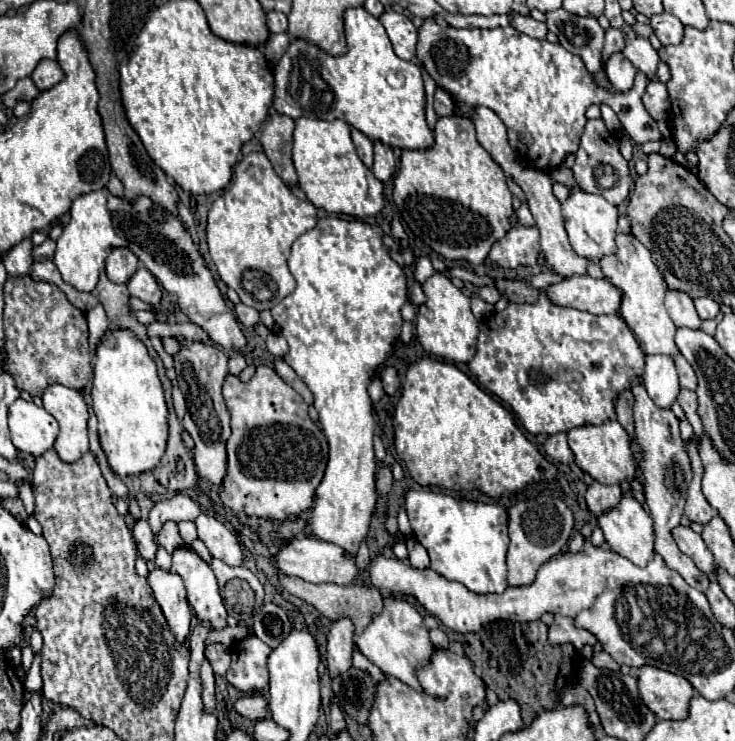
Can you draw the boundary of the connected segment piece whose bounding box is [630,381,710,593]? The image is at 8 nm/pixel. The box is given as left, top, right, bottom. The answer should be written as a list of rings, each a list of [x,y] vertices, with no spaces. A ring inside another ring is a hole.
[[[636,381],[630,391],[636,397],[634,403],[634,421],[636,421],[636,441],[642,445],[644,449],[644,461],[640,465],[642,469],[642,477],[644,477],[644,491],[646,491],[646,505],[650,507],[650,515],[654,519],[654,531],[656,531],[656,553],[662,555],[662,559],[666,561],[666,565],[670,569],[674,569],[676,573],[680,573],[684,577],[684,581],[698,589],[698,591],[706,591],[710,585],[710,577],[700,571],[696,567],[696,563],[686,557],[678,545],[674,543],[670,531],[680,523],[680,517],[684,513],[684,503],[686,503],[686,489],[690,485],[692,479],[692,471],[690,471],[690,459],[688,453],[684,451],[684,443],[680,439],[680,427],[678,427],[678,419],[670,408],[660,408],[654,405],[654,401],[648,397],[644,385],[640,381]]]

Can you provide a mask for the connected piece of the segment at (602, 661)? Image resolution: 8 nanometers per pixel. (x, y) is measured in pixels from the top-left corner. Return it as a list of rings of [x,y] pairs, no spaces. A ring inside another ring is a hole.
[[[604,651],[602,653],[594,653],[594,657],[592,657],[592,663],[596,665],[596,667],[600,667],[600,669],[610,669],[610,671],[620,671],[620,665],[610,657],[610,655],[606,655]]]

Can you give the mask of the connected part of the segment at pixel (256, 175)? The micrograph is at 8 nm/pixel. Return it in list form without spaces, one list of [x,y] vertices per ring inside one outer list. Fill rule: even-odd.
[[[254,151],[254,153],[248,153],[236,167],[234,167],[233,173],[234,179],[232,179],[232,185],[230,189],[226,189],[210,207],[208,211],[208,227],[206,227],[206,239],[208,239],[208,249],[210,249],[210,257],[222,277],[222,281],[234,289],[242,303],[244,305],[250,305],[258,311],[262,309],[272,309],[276,303],[280,303],[286,295],[290,295],[296,287],[296,281],[294,277],[290,275],[288,271],[288,255],[290,255],[290,247],[294,243],[294,239],[298,239],[298,235],[304,235],[306,231],[314,229],[314,223],[318,223],[318,213],[316,213],[316,207],[304,199],[298,199],[284,183],[282,179],[274,173],[270,161],[266,159],[266,155],[262,151]],[[244,269],[258,269],[258,271],[264,271],[268,273],[276,285],[278,285],[278,291],[274,293],[274,299],[270,301],[258,301],[254,299],[252,293],[244,291],[240,281],[242,281],[242,271]]]

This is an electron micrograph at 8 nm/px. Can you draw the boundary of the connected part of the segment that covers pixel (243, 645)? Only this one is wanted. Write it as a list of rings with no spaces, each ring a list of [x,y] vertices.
[[[250,635],[230,647],[232,665],[226,673],[226,679],[242,693],[262,691],[268,685],[266,659],[272,649],[262,643],[256,635]]]

